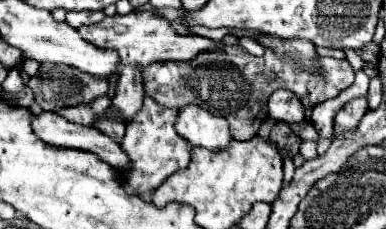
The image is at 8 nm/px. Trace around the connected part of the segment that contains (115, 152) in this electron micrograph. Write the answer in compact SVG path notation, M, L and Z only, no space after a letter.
M43 112L41 116L35 116L33 130L43 142L49 142L51 146L89 150L111 166L121 168L123 172L129 170L129 156L111 136L99 132L97 128L67 122L55 112Z

